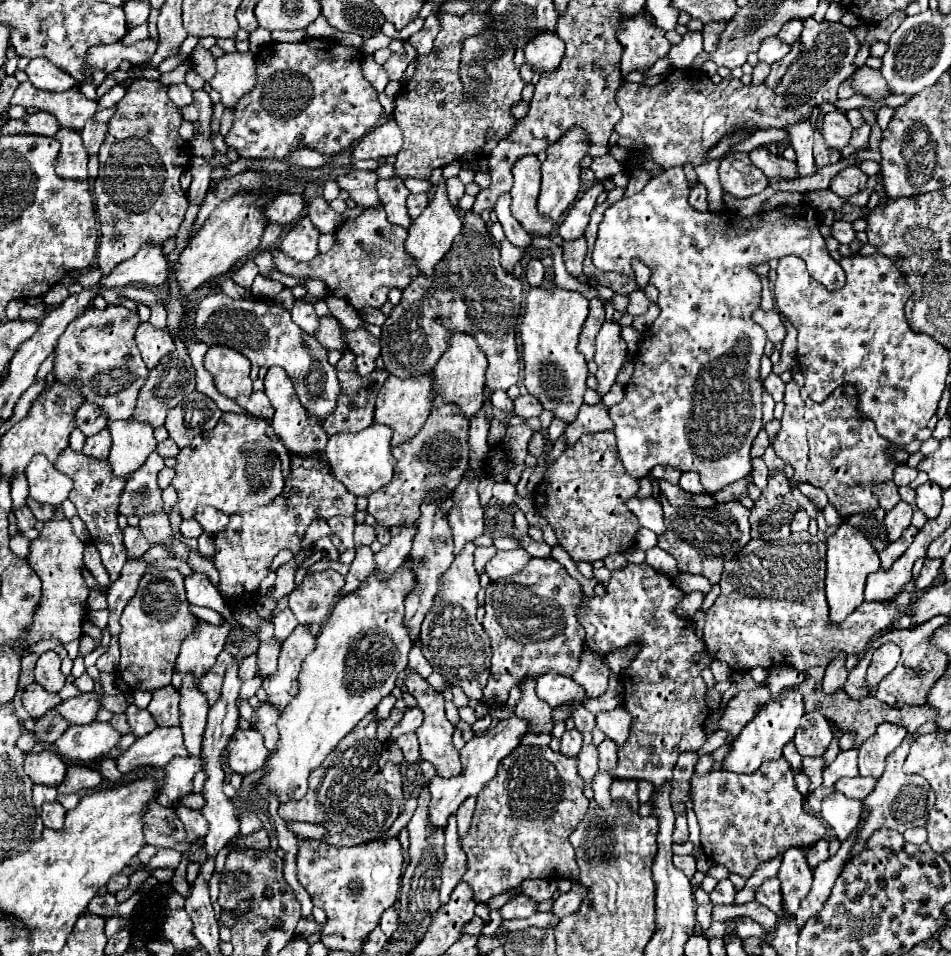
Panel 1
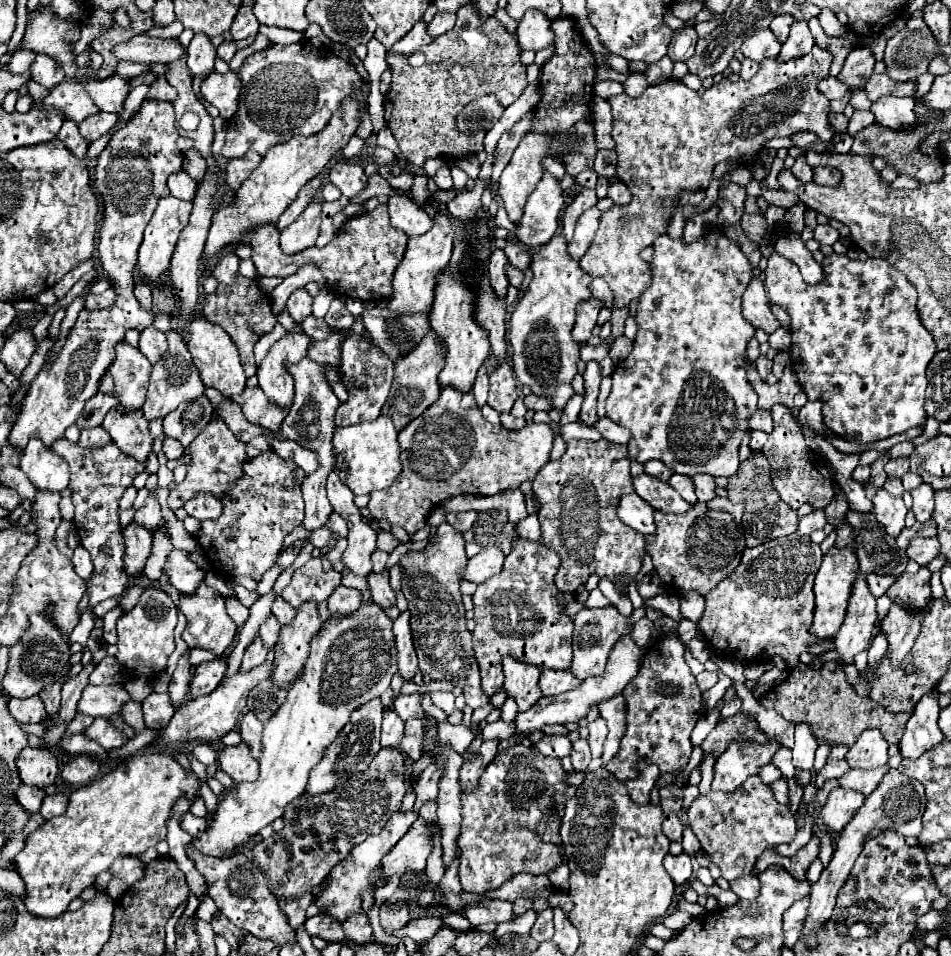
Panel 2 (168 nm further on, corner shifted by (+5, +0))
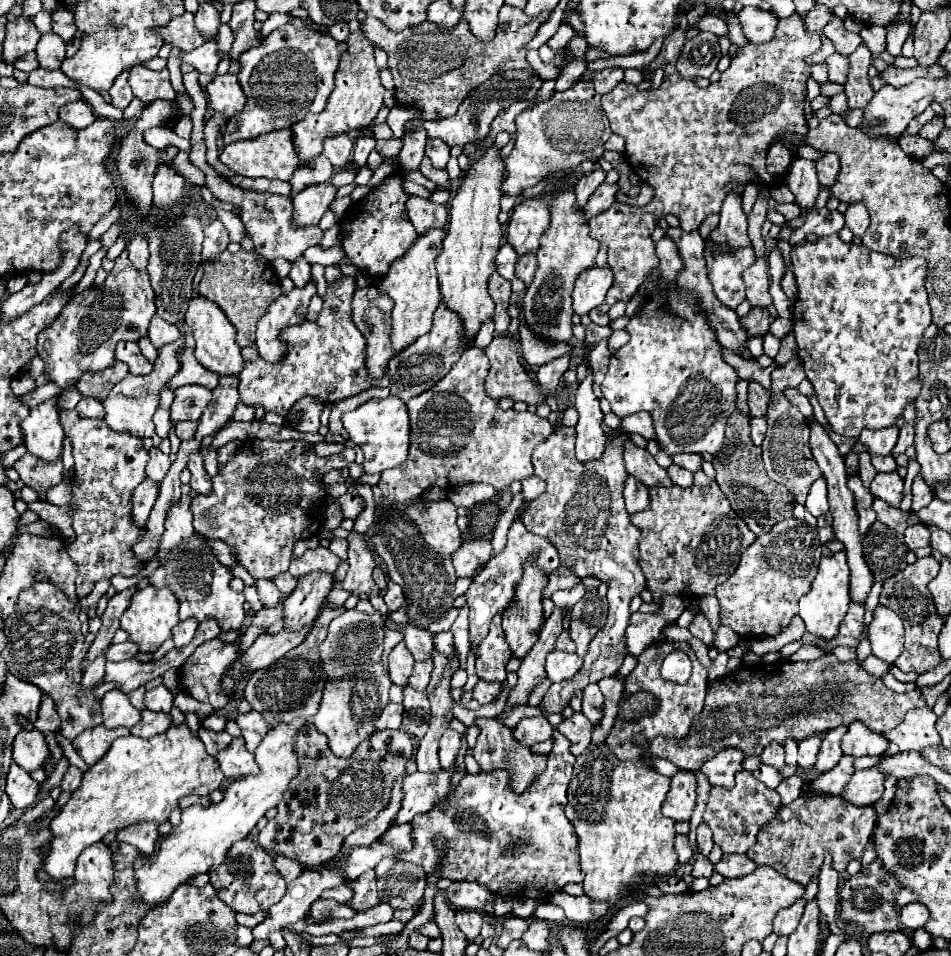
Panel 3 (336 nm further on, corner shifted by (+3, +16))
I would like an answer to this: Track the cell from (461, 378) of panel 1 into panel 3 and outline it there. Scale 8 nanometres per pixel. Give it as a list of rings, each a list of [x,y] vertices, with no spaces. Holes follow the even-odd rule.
[[[491,146],[479,162],[469,162],[471,170],[467,172],[463,184],[459,186],[455,198],[451,200],[449,210],[449,228],[443,240],[443,252],[437,256],[437,274],[441,298],[447,308],[453,310],[463,322],[463,344],[473,342],[481,324],[493,318],[493,300],[487,294],[487,278],[493,274],[493,260],[497,248],[501,246],[501,226],[497,222],[499,198],[501,198],[501,180],[505,176],[505,166],[499,156],[499,148]]]

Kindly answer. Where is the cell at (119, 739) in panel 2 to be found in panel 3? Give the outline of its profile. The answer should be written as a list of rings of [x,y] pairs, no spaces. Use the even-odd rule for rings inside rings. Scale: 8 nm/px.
[[[111,690],[101,698],[101,712],[105,728],[133,728],[141,720],[139,710],[119,690]]]

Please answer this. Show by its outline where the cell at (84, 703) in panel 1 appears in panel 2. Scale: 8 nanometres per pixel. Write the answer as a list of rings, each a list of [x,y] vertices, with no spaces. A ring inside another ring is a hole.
[[[111,684],[111,686],[87,686],[83,690],[83,696],[79,700],[77,712],[89,714],[93,718],[97,716],[115,716],[121,712],[123,704],[131,700],[129,692],[121,684]]]

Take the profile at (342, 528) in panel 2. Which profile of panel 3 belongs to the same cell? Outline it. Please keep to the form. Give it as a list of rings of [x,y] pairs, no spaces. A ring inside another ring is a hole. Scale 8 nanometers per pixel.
[[[349,492],[343,494],[343,496],[339,496],[337,502],[339,502],[339,506],[341,506],[343,516],[345,516],[345,518],[351,518],[351,520],[355,520],[357,514],[359,514],[359,512],[363,510],[363,506],[365,506],[365,502],[363,502],[361,498],[357,498],[357,496],[349,494]]]

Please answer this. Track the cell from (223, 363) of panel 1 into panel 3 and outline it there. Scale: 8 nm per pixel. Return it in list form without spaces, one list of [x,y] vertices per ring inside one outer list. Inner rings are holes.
[[[203,296],[191,298],[189,308],[185,312],[185,322],[193,330],[195,356],[201,366],[205,366],[211,372],[217,372],[219,376],[237,376],[241,372],[245,362],[241,356],[241,348],[235,344],[235,328],[231,326],[231,322],[217,304],[213,304]]]

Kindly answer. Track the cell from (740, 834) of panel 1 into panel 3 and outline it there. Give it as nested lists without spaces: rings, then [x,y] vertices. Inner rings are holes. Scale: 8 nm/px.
[[[741,770],[737,772],[735,786],[731,790],[727,788],[717,788],[713,786],[709,792],[707,808],[703,812],[703,822],[711,828],[713,832],[713,842],[723,850],[723,854],[745,854],[753,844],[757,832],[777,816],[781,808],[781,798],[777,796],[775,790],[767,788],[761,784],[751,772]]]

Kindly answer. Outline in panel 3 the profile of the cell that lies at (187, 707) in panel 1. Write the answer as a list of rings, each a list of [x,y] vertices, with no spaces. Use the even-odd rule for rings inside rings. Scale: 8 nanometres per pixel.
[[[185,620],[185,622],[179,622],[175,628],[173,628],[173,642],[175,642],[175,648],[183,648],[191,642],[195,630],[197,630],[197,620]]]

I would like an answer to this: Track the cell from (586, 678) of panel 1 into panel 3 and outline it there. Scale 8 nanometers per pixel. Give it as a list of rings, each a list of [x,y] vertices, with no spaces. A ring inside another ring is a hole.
[[[587,592],[571,612],[571,638],[577,644],[577,656],[585,656],[593,636],[605,626],[607,600],[599,594]]]

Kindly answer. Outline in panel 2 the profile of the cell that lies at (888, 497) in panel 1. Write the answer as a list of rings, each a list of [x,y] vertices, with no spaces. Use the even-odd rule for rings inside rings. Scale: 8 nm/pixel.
[[[885,454],[883,458],[879,458],[871,464],[871,486],[883,486],[883,482],[887,480],[887,474],[885,474],[883,466],[887,462],[889,462],[889,454]]]

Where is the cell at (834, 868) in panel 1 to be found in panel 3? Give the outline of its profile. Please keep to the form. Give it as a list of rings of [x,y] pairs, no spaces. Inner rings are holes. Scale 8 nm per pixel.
[[[801,898],[795,904],[791,904],[789,908],[783,908],[781,912],[777,912],[775,922],[773,922],[773,932],[777,936],[789,936],[797,928],[797,924],[803,916],[803,908],[805,908],[805,900]]]

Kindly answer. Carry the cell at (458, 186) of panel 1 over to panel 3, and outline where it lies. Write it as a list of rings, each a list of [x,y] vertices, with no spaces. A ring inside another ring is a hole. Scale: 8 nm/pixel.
[[[429,138],[425,154],[431,158],[435,168],[445,168],[449,162],[449,146],[443,140],[433,140]]]

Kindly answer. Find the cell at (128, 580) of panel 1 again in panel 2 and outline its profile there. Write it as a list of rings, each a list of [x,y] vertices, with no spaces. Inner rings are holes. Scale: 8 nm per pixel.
[[[131,522],[125,526],[123,530],[123,538],[125,538],[125,568],[129,576],[135,576],[135,572],[139,572],[139,568],[145,566],[149,554],[151,554],[151,542],[153,542],[153,532],[149,528],[143,528],[137,522]]]

